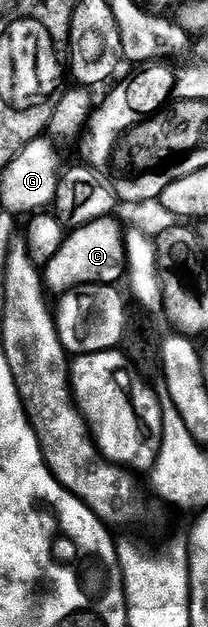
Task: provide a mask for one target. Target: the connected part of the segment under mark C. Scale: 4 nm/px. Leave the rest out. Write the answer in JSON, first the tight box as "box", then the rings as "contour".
{"box":[42,218,127,293],"contour":[[[105,218],[77,227],[65,239],[62,250],[58,250],[58,254],[54,254],[54,258],[47,261],[42,275],[49,293],[72,292],[83,284],[119,285],[125,279],[127,267],[124,232],[112,218]]]}

